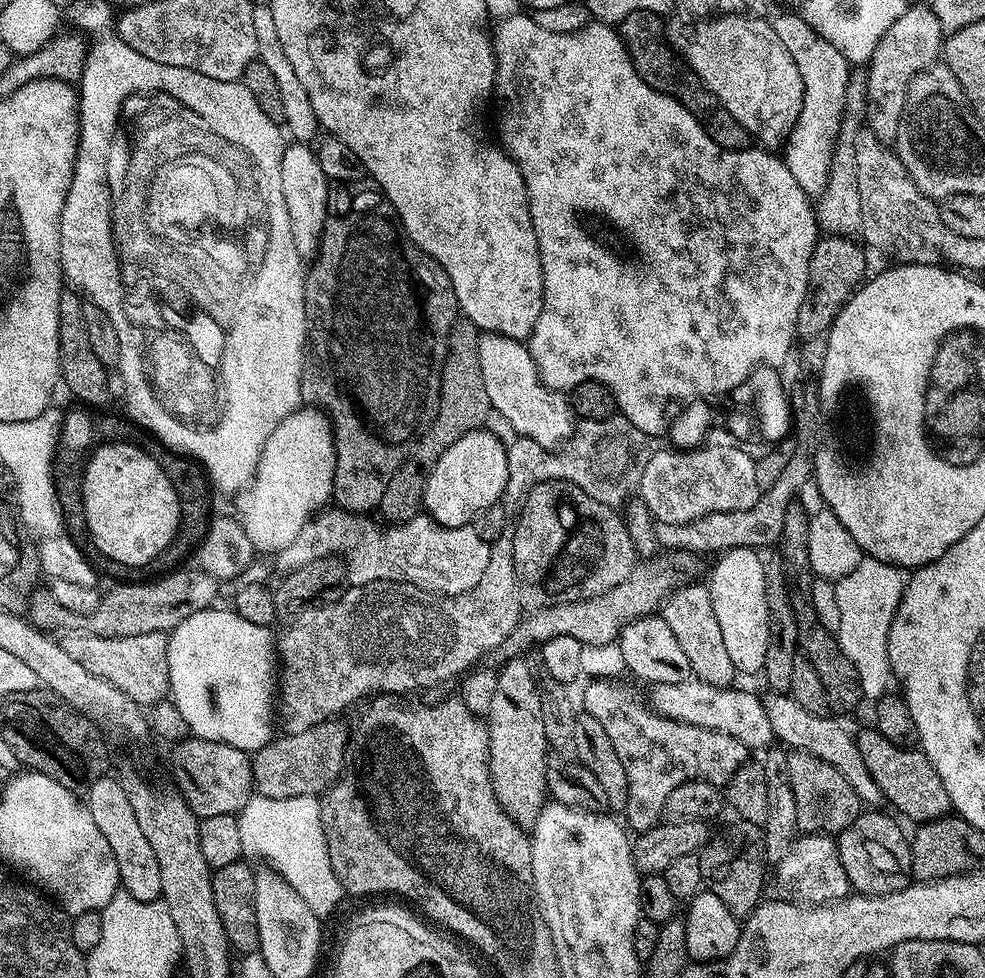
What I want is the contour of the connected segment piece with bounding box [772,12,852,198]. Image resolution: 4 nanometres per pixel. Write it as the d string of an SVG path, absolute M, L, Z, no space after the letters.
M799 13L784 14L772 22L775 34L790 51L803 80L803 108L784 146L784 161L809 197L820 195L828 181L832 149L840 136L844 118L845 92L852 76L850 63L830 42L824 40Z

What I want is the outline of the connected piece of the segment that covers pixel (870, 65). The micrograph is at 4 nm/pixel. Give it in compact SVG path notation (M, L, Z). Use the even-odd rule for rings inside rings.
M912 2L878 42L871 60L866 64L866 128L874 134L874 138L878 138L878 142L895 145L908 97L908 84L919 72L937 63L945 39L945 30L934 10L922 2Z

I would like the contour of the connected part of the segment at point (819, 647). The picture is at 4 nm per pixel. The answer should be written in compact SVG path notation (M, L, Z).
M784 526L783 539L778 544L778 549L780 548L778 556L784 566L786 586L792 599L792 609L798 626L798 642L800 643L798 652L803 659L810 662L810 666L814 666L814 670L818 670L818 678L822 678L822 686L826 686L829 709L833 713L852 712L859 706L860 700L865 699L862 682L858 682L858 670L854 670L854 662L850 662L850 658L842 654L840 641L818 622L818 614L814 611L812 597L812 587L817 577L813 575L810 566L807 532L807 528Z

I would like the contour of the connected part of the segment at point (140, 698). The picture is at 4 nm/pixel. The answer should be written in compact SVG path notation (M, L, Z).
M72 630L61 635L58 641L70 658L75 658L81 666L90 670L90 674L106 678L110 686L118 686L118 690L122 690L122 694L135 704L151 706L169 695L168 637L165 633L138 634L134 638L102 638L83 630Z

